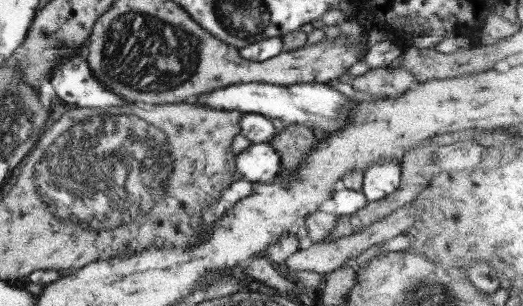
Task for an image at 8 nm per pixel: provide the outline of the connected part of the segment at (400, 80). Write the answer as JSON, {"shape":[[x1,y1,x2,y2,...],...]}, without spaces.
{"shape":[[382,67,381,69,368,70,365,74,357,76,351,81,353,89,364,95,374,97,397,98,409,90,409,85,416,77,411,70]]}

